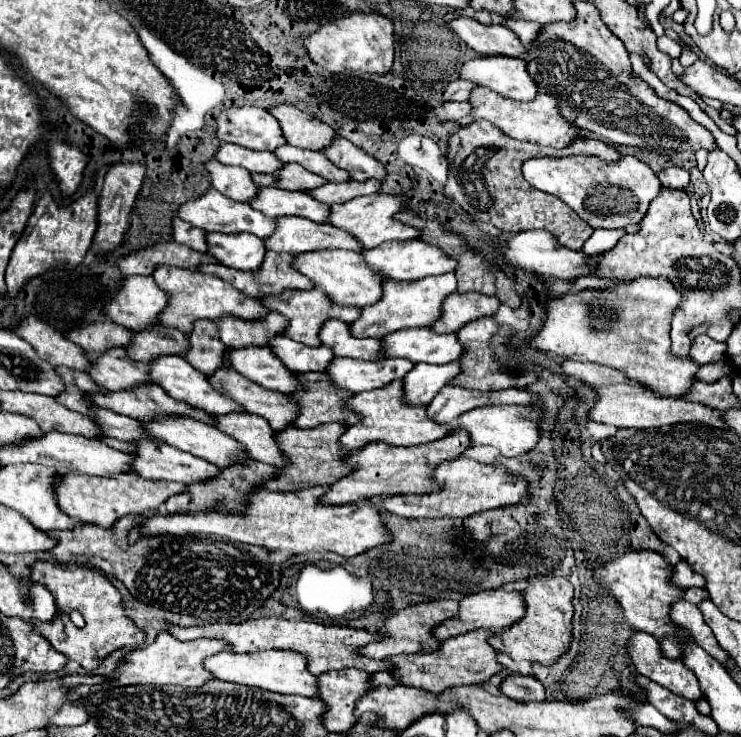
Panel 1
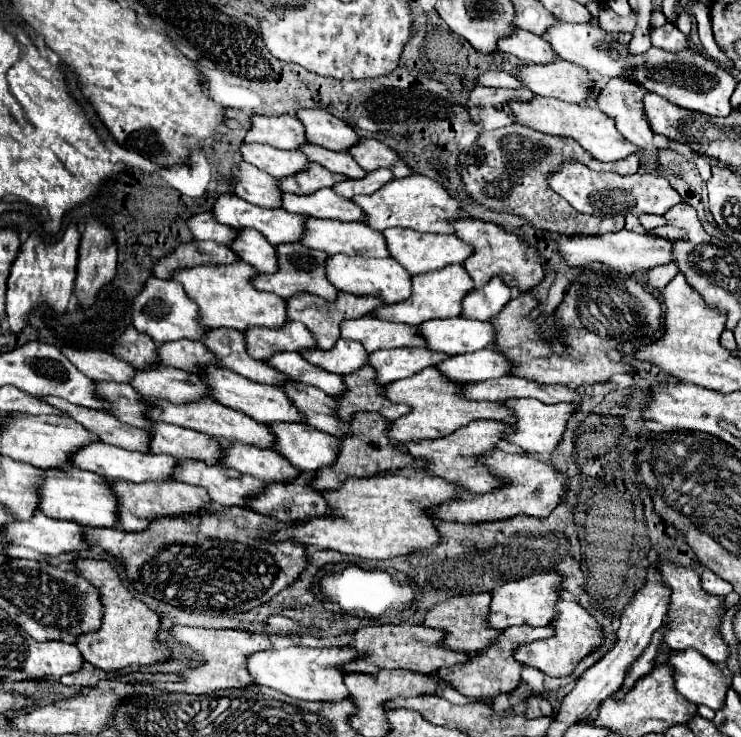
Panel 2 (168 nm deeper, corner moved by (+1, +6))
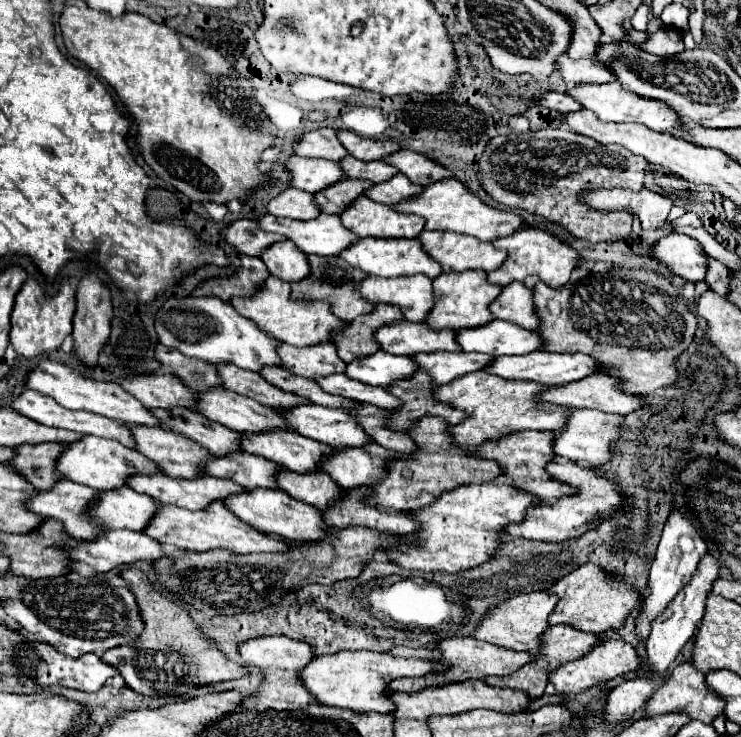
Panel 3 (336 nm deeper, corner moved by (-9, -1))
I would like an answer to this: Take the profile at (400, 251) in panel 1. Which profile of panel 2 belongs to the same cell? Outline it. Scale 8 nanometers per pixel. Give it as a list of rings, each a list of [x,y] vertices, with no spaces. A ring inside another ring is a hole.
[[[388,229],[388,231],[384,231],[384,239],[388,245],[390,257],[396,259],[410,275],[436,271],[436,269],[442,269],[452,263],[464,263],[464,259],[468,259],[468,255],[472,255],[472,247],[468,247],[456,235],[416,233],[412,229]]]

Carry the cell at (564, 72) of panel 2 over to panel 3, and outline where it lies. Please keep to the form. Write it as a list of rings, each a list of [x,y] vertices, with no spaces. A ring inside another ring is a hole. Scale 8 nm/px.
[[[610,82],[610,84],[590,84],[590,86],[574,86],[570,90],[566,90],[574,100],[578,100],[584,108],[592,110],[598,118],[602,118],[604,122],[638,122],[644,124],[646,128],[654,130],[654,132],[670,132],[674,136],[682,134],[682,124],[684,118],[670,108],[666,102],[662,100],[652,100],[652,98],[644,98],[638,96],[630,90],[626,90],[624,86],[620,86],[620,82]]]

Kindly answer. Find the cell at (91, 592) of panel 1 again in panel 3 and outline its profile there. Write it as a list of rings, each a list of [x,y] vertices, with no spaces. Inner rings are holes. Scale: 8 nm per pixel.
[[[128,568],[122,578],[130,582],[130,590],[146,618],[146,630],[138,636],[138,642],[130,646],[118,646],[104,652],[102,660],[120,670],[126,684],[144,696],[182,696],[188,686],[212,686],[226,680],[236,680],[248,674],[248,668],[232,662],[222,650],[196,626],[188,610],[162,596],[140,570]]]

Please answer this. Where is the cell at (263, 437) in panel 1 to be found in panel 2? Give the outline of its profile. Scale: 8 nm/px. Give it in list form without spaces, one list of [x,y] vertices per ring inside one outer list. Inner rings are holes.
[[[270,423],[276,443],[272,449],[284,455],[300,471],[316,471],[336,459],[336,437],[302,423]]]

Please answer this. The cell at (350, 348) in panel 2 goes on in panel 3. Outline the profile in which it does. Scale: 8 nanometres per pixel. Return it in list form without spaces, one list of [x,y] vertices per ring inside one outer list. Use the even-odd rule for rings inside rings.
[[[378,350],[368,358],[350,362],[346,368],[346,376],[370,386],[388,388],[398,380],[410,378],[416,370],[418,364],[414,362],[412,356],[394,356],[384,350]]]

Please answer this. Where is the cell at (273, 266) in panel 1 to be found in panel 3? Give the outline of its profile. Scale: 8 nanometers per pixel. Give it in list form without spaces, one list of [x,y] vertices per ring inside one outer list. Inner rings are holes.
[[[308,256],[312,274],[296,284],[292,284],[292,298],[308,298],[308,300],[328,300],[334,314],[346,322],[352,322],[354,318],[362,314],[370,314],[374,310],[374,304],[362,298],[358,292],[358,284],[366,278],[366,274],[354,266],[350,266],[340,256]]]

